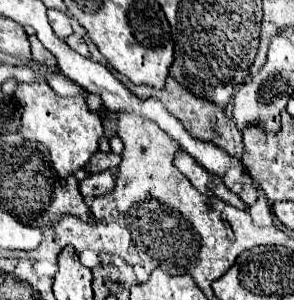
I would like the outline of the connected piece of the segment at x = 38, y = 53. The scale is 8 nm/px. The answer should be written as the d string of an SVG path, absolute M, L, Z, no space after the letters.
M30 35L30 43L32 43L32 57L34 57L38 63L42 63L42 65L56 65L54 55L38 41L36 35Z

